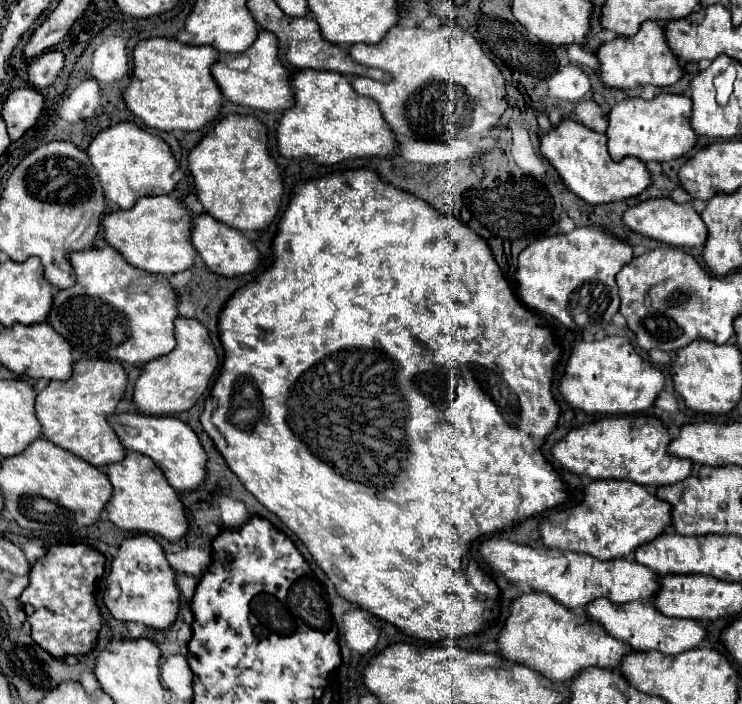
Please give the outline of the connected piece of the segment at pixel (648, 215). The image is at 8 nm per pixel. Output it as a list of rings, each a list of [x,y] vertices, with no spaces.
[[[650,198],[644,200],[636,206],[630,206],[624,216],[622,222],[632,230],[638,232],[642,236],[654,238],[658,242],[670,244],[670,246],[702,246],[706,242],[706,224],[702,222],[700,214],[686,202],[686,204],[678,204],[670,198]]]

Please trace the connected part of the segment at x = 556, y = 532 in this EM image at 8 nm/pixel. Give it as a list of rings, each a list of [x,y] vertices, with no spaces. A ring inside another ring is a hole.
[[[616,479],[594,480],[582,492],[584,498],[574,508],[556,510],[540,520],[538,532],[542,544],[610,560],[632,554],[638,546],[654,540],[670,526],[670,504],[656,498],[640,484]]]

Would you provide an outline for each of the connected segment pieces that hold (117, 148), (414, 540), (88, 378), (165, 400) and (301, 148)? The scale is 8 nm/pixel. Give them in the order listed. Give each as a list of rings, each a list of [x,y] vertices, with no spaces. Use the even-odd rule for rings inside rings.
[[[120,122],[116,126],[104,128],[96,134],[86,152],[98,174],[106,200],[118,204],[120,208],[132,208],[142,196],[168,194],[176,186],[172,174],[178,166],[168,144],[132,122]]]
[[[368,168],[338,170],[338,172],[332,172],[328,176],[304,180],[304,182],[298,182],[294,186],[290,204],[288,204],[286,212],[280,218],[278,232],[276,232],[276,236],[272,240],[272,264],[266,266],[266,270],[258,278],[254,278],[246,286],[238,288],[228,298],[228,302],[224,304],[224,308],[220,312],[218,332],[220,332],[220,342],[224,346],[224,364],[222,364],[220,376],[216,378],[216,382],[214,382],[214,386],[212,386],[208,398],[206,398],[206,406],[204,406],[204,412],[200,416],[200,422],[202,422],[204,430],[206,430],[206,434],[212,438],[216,450],[224,456],[224,460],[230,466],[230,470],[240,478],[240,482],[270,512],[274,512],[300,538],[300,542],[304,542],[304,546],[308,546],[308,552],[312,554],[314,562],[324,570],[324,574],[336,586],[336,592],[344,600],[348,600],[352,604],[358,604],[366,612],[370,612],[370,614],[390,622],[396,628],[400,628],[402,632],[406,632],[408,636],[420,638],[420,640],[431,643],[440,641],[440,638],[458,638],[458,636],[464,636],[464,634],[476,634],[482,628],[486,628],[488,620],[492,620],[496,616],[496,612],[498,612],[498,604],[494,604],[498,600],[498,588],[496,588],[494,580],[484,570],[480,570],[478,562],[474,562],[474,558],[470,556],[470,552],[468,552],[470,542],[476,540],[482,534],[490,534],[490,532],[496,532],[496,530],[510,528],[510,526],[526,520],[528,516],[536,516],[536,514],[544,512],[546,508],[554,508],[554,506],[562,504],[568,498],[562,480],[558,478],[554,468],[546,462],[546,458],[540,452],[540,446],[542,446],[544,438],[554,430],[554,426],[558,422],[558,412],[560,412],[558,404],[556,404],[556,400],[552,396],[552,372],[554,372],[554,364],[558,362],[560,348],[554,344],[552,332],[546,328],[546,324],[540,318],[540,314],[536,314],[534,310],[530,310],[530,308],[526,308],[524,304],[518,302],[518,298],[514,296],[512,288],[508,286],[500,266],[496,264],[488,244],[476,232],[472,232],[466,224],[462,224],[458,218],[454,218],[451,214],[444,215],[436,212],[430,204],[426,204],[424,200],[412,196],[410,192],[402,192],[402,190],[382,182],[376,176],[376,172],[372,172]],[[376,380],[382,380],[386,384],[378,388],[378,386],[374,386]]]
[[[78,360],[72,366],[72,376],[66,382],[50,382],[36,396],[36,416],[42,424],[42,436],[52,444],[80,456],[96,468],[120,462],[126,454],[106,416],[116,412],[116,406],[126,390],[126,372],[114,360]]]
[[[178,316],[174,326],[176,348],[166,356],[148,362],[136,380],[132,398],[142,414],[178,414],[190,410],[196,404],[196,400],[204,394],[216,372],[218,356],[208,330],[198,320],[184,316]]]
[[[298,70],[290,78],[290,88],[294,104],[282,112],[276,124],[276,150],[284,158],[336,164],[346,158],[394,154],[396,140],[378,104],[356,94],[346,76],[338,72]]]

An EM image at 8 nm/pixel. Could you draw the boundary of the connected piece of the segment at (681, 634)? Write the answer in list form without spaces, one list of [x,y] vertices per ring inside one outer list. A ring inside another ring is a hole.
[[[598,598],[598,600],[590,602],[584,610],[592,622],[600,624],[606,632],[610,632],[610,636],[622,640],[624,644],[628,644],[632,650],[638,650],[638,652],[640,650],[658,650],[664,656],[674,656],[684,650],[696,648],[706,636],[706,630],[700,622],[662,616],[650,602],[626,602],[626,604],[616,606],[608,598]]]

